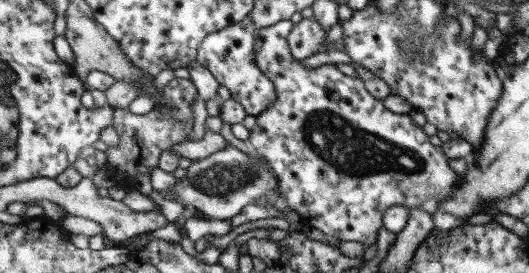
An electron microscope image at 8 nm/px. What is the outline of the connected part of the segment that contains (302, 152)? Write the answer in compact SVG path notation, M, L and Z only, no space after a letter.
M290 19L276 22L274 25L259 28L255 31L255 48L257 48L257 64L259 68L275 83L277 87L277 102L273 106L269 106L261 115L256 116L256 125L252 128L251 138L249 140L250 148L256 153L262 155L268 160L274 172L279 176L282 194L287 200L287 206L295 210L299 215L299 222L304 226L310 226L320 230L325 235L334 237L335 239L347 240L347 242L360 242L364 247L375 244L377 230L382 226L382 216L386 209L390 206L403 205L408 208L419 208L423 212L431 215L437 212L439 204L447 198L449 192L453 192L453 188L459 184L459 174L447 167L449 158L443 153L441 146L433 146L429 144L427 134L411 122L411 118L407 114L395 114L390 110L384 109L382 100L375 98L367 88L365 82L361 78L346 76L337 68L336 65L323 64L317 68L305 68L295 58L290 48L289 36L294 29L294 23Z

